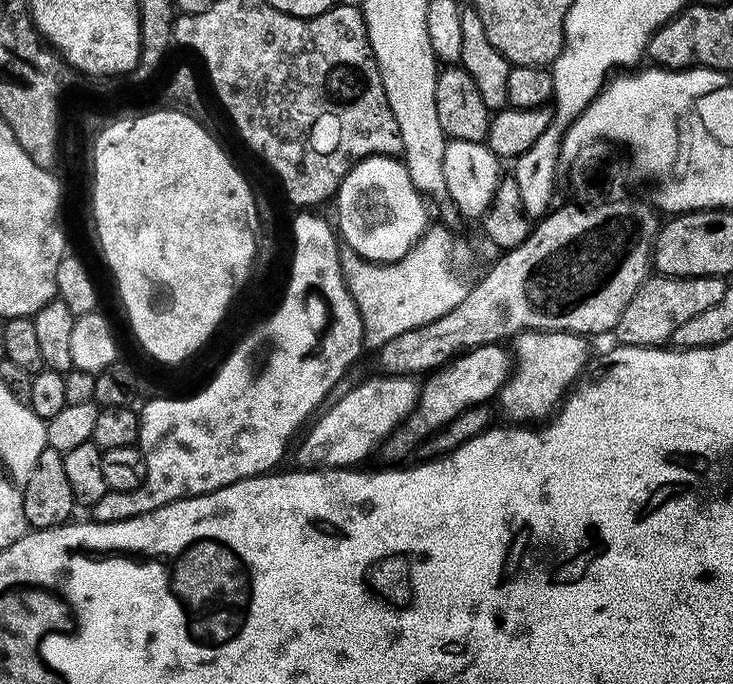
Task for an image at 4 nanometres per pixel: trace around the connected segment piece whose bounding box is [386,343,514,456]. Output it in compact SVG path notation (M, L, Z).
M503 343L483 344L471 348L469 352L460 353L447 367L431 375L425 384L423 382L416 408L409 414L403 427L392 432L386 447L396 456L411 453L425 436L430 436L442 426L446 426L450 418L458 418L458 414L475 404L488 404L491 396L492 399L499 397L500 388L511 376L513 367L513 353Z

